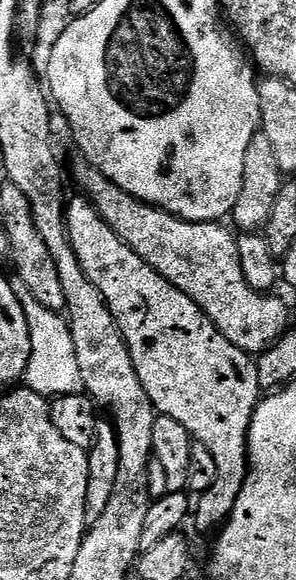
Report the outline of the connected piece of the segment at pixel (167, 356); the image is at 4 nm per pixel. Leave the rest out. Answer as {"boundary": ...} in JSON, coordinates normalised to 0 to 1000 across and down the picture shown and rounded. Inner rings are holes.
{"boundary":[[[291,341],[243,343],[226,353],[226,395],[247,417],[247,431],[301,472],[301,486],[355,507],[355,521],[416,571],[436,610],[456,626],[463,645],[490,666],[490,679],[517,693],[527,712],[584,721],[591,729],[625,738],[669,764],[706,769],[706,783],[733,790],[740,822],[720,831],[703,848],[682,850],[666,862],[666,881],[652,903],[672,910],[726,910],[780,895],[801,859],[821,843],[834,822],[834,743],[848,740],[848,722],[861,702],[882,688],[882,671],[865,622],[831,607],[818,607],[774,583],[750,579],[716,555],[659,522],[611,500],[598,500],[530,466],[517,466],[328,369],[328,362]]]}

